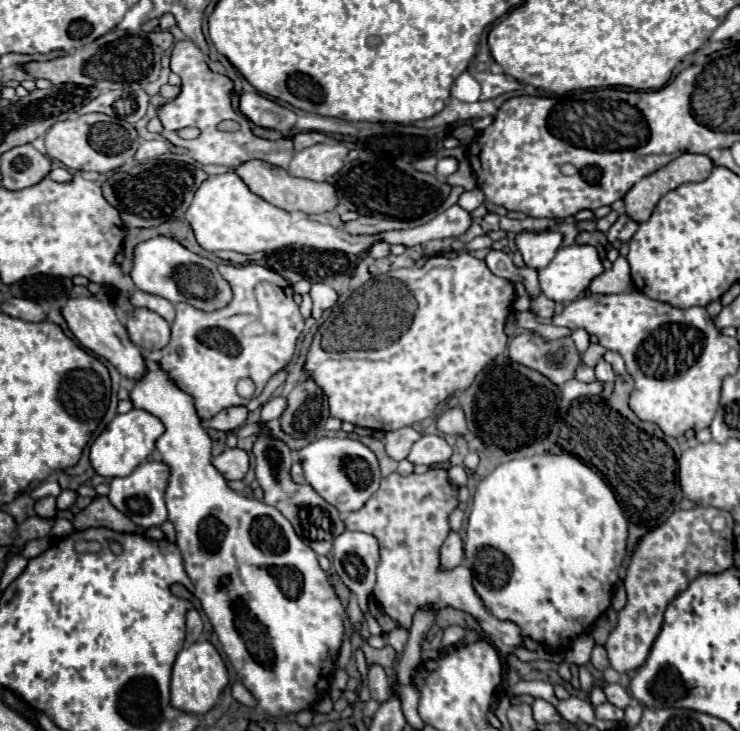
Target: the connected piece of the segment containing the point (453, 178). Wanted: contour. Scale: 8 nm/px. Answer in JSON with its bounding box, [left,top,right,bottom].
[445,161,477,191]

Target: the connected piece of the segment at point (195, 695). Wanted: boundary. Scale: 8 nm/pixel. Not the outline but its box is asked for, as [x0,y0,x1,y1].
[171,641,229,715]

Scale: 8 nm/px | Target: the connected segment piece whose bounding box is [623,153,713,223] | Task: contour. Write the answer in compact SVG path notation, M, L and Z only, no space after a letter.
M683 153L681 157L677 157L675 161L671 161L671 163L665 165L663 169L647 175L647 177L643 177L639 183L635 183L635 185L631 187L631 191L629 191L629 193L625 195L625 199L623 199L623 201L625 201L625 213L627 213L629 219L633 219L635 223L645 223L645 221L651 217L653 207L657 205L657 201L659 201L665 193L677 189L677 187L683 185L683 183L705 181L705 179L709 177L711 169L713 169L713 163L711 163L711 159L709 159L707 155Z

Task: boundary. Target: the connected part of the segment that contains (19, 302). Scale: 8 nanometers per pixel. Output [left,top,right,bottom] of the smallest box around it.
[3,297,47,323]

